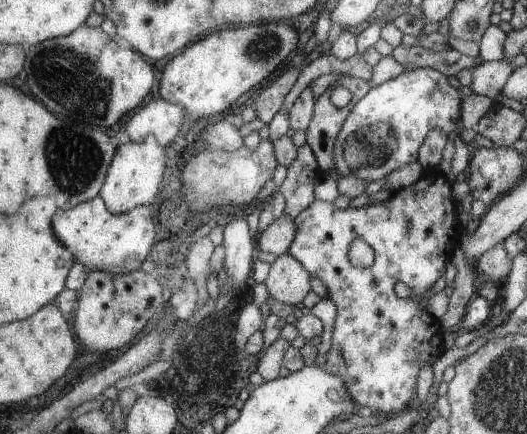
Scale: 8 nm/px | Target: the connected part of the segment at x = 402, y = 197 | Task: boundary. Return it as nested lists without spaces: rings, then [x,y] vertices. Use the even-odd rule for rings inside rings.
[[[425,169],[420,178],[415,183],[399,188],[392,192],[385,200],[374,205],[365,204],[362,208],[338,209],[334,203],[322,202],[321,200],[313,200],[311,205],[308,205],[297,217],[294,217],[295,237],[290,243],[287,253],[299,260],[299,263],[306,267],[306,270],[312,275],[318,277],[323,285],[327,287],[328,298],[335,303],[337,314],[333,325],[333,335],[331,341],[331,348],[326,354],[324,367],[329,369],[331,373],[341,376],[345,380],[346,387],[349,388],[350,398],[361,407],[371,407],[375,409],[379,415],[390,417],[395,414],[402,414],[409,409],[413,403],[413,393],[416,391],[417,376],[419,371],[426,365],[433,365],[440,355],[444,352],[443,334],[444,329],[439,319],[431,316],[431,313],[425,307],[427,303],[427,293],[434,287],[434,283],[445,273],[445,265],[451,261],[453,252],[458,248],[460,243],[461,230],[459,224],[459,213],[457,212],[457,199],[453,197],[452,185],[448,178],[440,169]],[[355,239],[363,239],[365,243],[369,243],[373,247],[374,262],[368,268],[356,268],[351,265],[349,261],[349,246]],[[397,283],[405,283],[411,289],[411,296],[408,298],[401,298],[395,293],[395,285]]]

